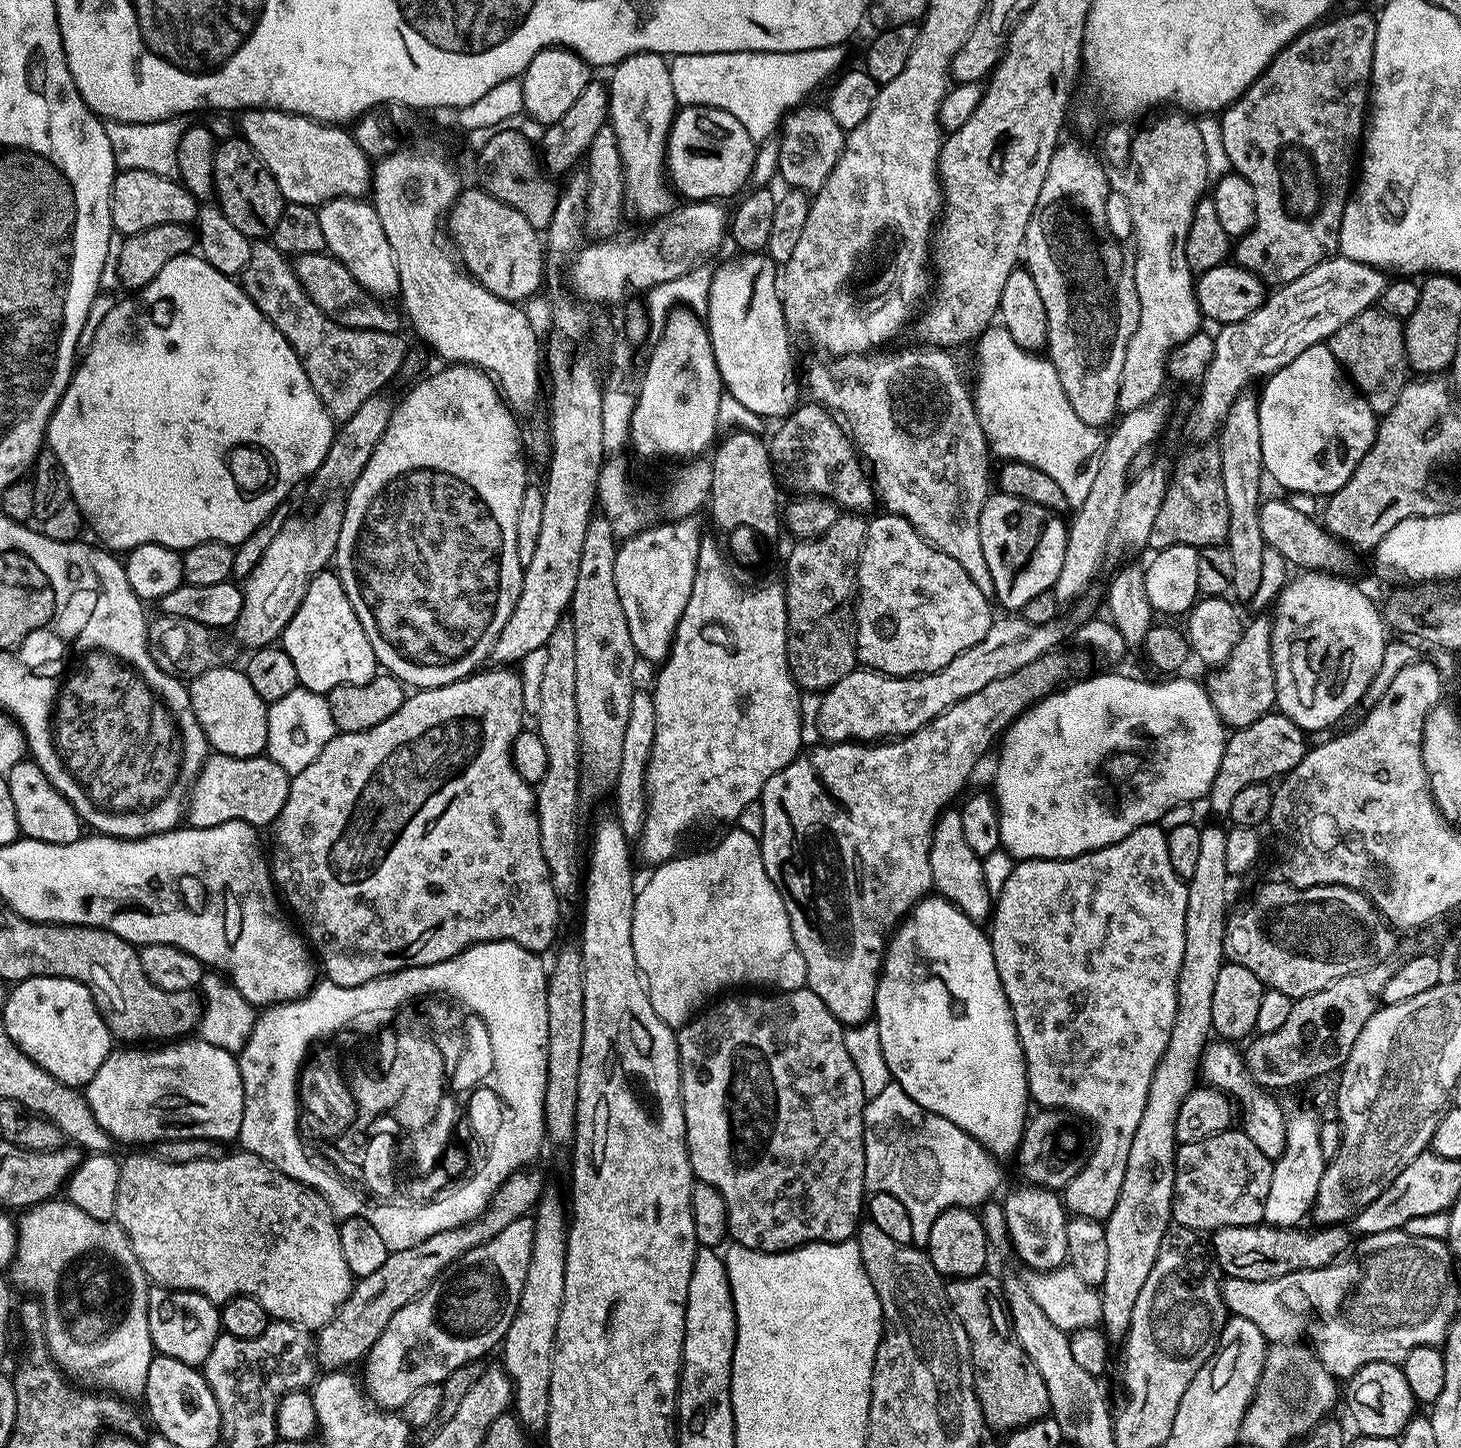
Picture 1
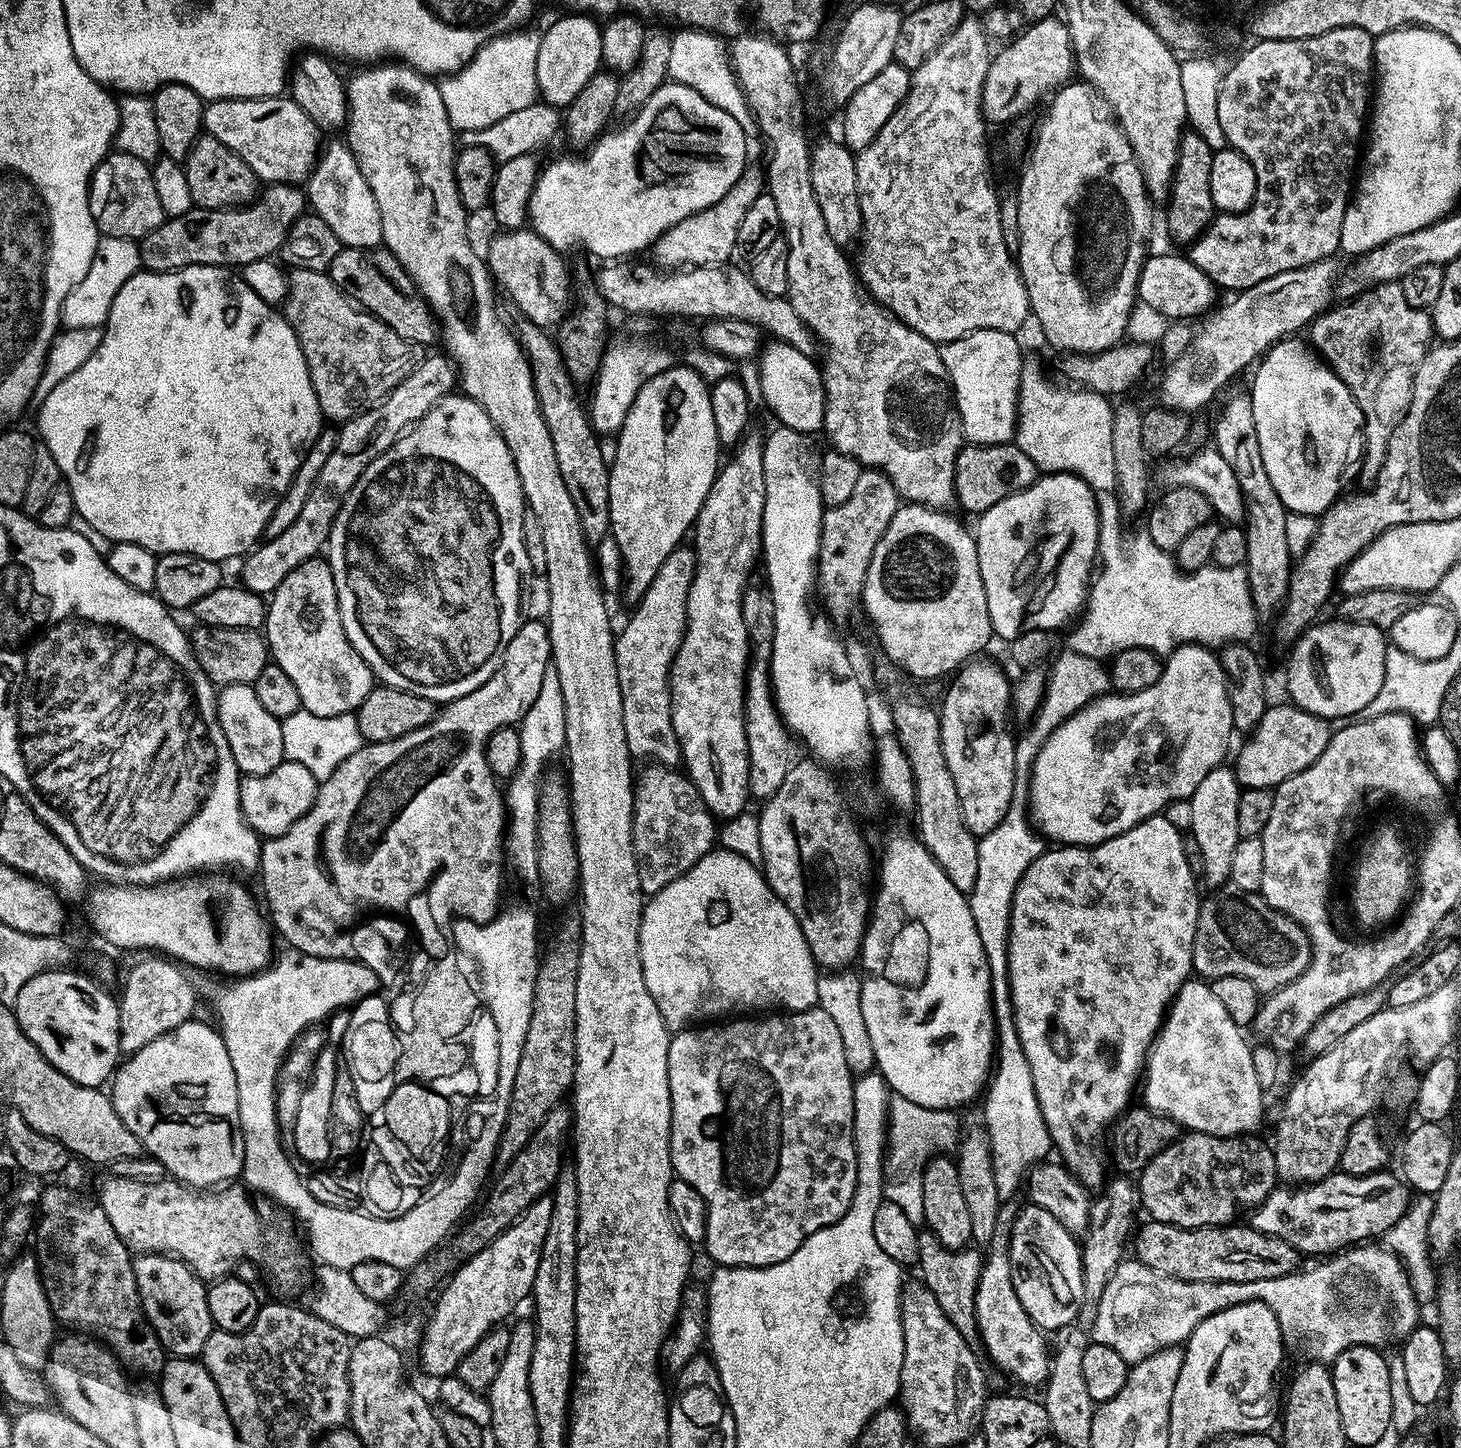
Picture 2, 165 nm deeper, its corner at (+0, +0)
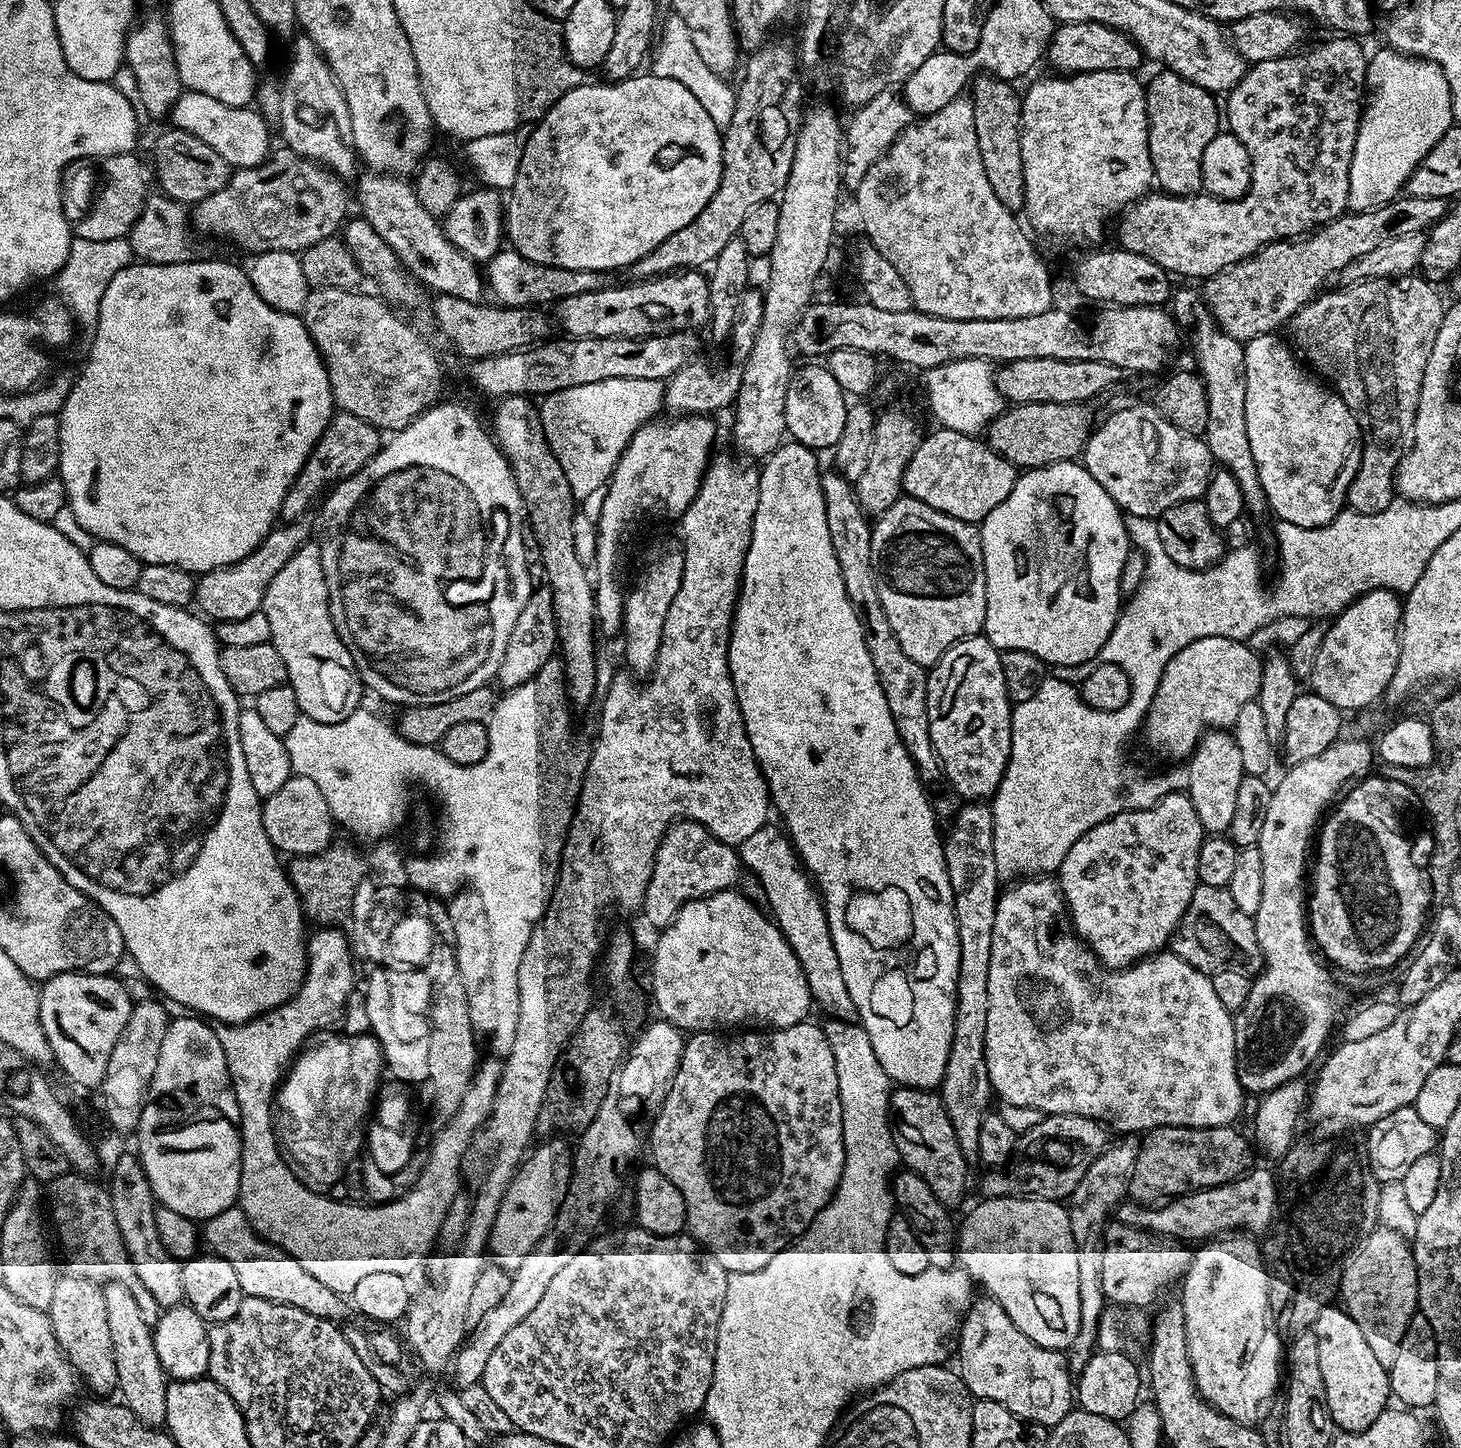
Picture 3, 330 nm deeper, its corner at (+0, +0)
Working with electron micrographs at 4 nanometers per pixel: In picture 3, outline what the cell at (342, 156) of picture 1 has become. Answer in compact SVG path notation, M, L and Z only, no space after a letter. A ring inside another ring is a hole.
M183 91L174 102L170 113L171 127L186 130L186 134L194 134L194 138L206 142L233 169L257 168L270 155L268 148L269 121L260 115L255 107L231 108L226 102L218 102L218 98L210 98L210 94Z

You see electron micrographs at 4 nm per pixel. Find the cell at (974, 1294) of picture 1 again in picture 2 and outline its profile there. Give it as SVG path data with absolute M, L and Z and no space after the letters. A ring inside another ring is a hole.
M927 1230L920 1232L918 1238L918 1250L920 1251L920 1262L918 1271L921 1272L922 1283L925 1288L929 1288L938 1298L938 1306L946 1314L950 1322L960 1331L969 1342L977 1339L976 1331L976 1311L974 1310L974 1294L976 1293L976 1283L978 1274L984 1265L984 1258L981 1249L976 1246L966 1248L947 1248L940 1244L939 1238L934 1233Z

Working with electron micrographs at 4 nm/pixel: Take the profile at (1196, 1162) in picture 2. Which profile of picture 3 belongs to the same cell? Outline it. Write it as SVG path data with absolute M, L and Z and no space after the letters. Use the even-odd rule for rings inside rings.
M1162 1126L1154 1128L1141 1139L1138 1162L1132 1167L1132 1177L1128 1183L1128 1196L1136 1202L1160 1202L1173 1196L1187 1196L1203 1188L1222 1186L1236 1180L1253 1167L1254 1148L1249 1137L1239 1132L1239 1127L1183 1128L1182 1126Z

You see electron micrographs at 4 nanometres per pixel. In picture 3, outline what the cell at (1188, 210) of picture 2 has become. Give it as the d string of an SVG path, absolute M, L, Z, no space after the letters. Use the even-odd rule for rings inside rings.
M1160 70L1152 81L1147 81L1144 97L1148 107L1148 149L1155 187L1177 198L1195 197L1192 195L1196 191L1199 193L1204 187L1202 154L1206 151L1206 146L1210 146L1210 138L1214 138L1222 128L1222 108L1217 97L1202 86L1194 86L1194 82L1167 70Z

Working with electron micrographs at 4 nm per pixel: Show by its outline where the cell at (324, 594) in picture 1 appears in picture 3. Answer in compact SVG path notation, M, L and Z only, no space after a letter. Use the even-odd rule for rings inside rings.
M319 543L303 544L294 554L294 558L290 558L290 562L286 562L286 566L282 566L278 574L274 574L274 582L266 586L262 611L266 614L266 622L270 622L270 642L278 650L278 654L282 654L282 662L286 662L287 683L292 685L294 694L298 694L301 713L323 724L337 724L345 720L351 712L357 711L361 707L362 681L354 658L350 650L346 650L332 621Z

